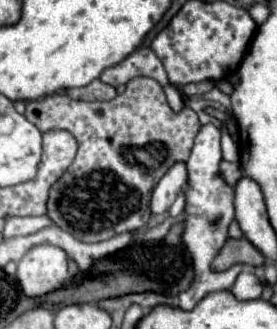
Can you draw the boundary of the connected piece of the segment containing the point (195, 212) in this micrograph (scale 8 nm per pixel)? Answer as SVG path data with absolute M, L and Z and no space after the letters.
M215 124L201 126L199 134L195 136L195 144L191 150L187 166L187 186L185 186L185 226L181 240L191 252L193 258L193 284L189 290L179 294L177 308L191 310L199 300L203 300L207 294L217 290L229 290L235 284L235 278L245 270L245 266L235 266L225 272L213 272L209 266L217 252L223 248L225 240L229 238L229 226L235 220L235 208L233 208L233 188L223 180L219 172L221 164L221 132L225 130L225 124L217 128Z

